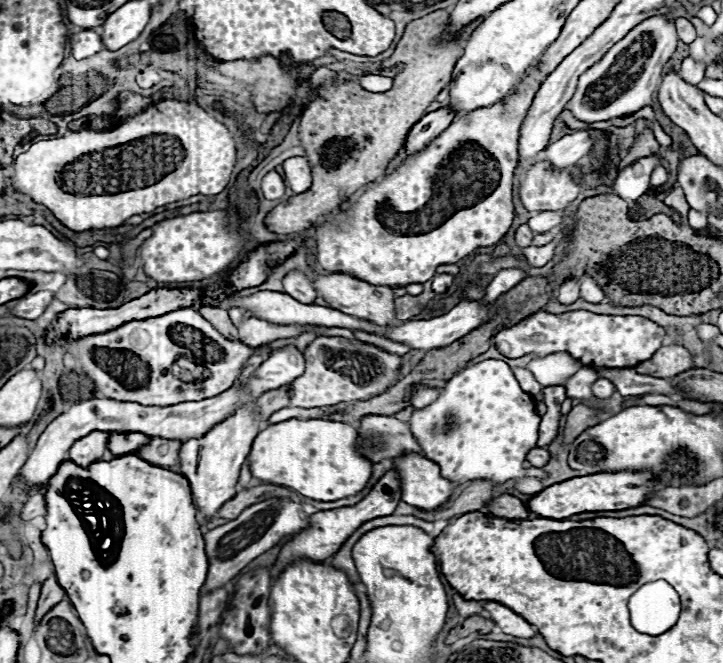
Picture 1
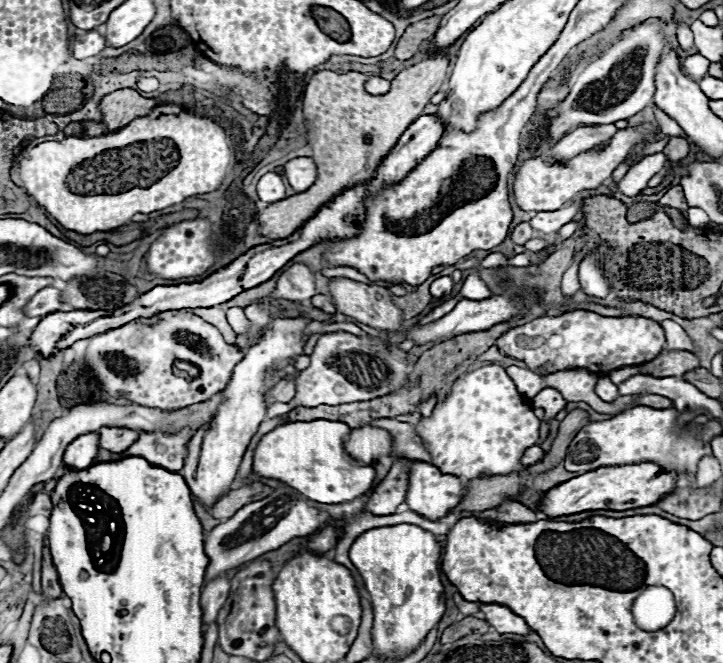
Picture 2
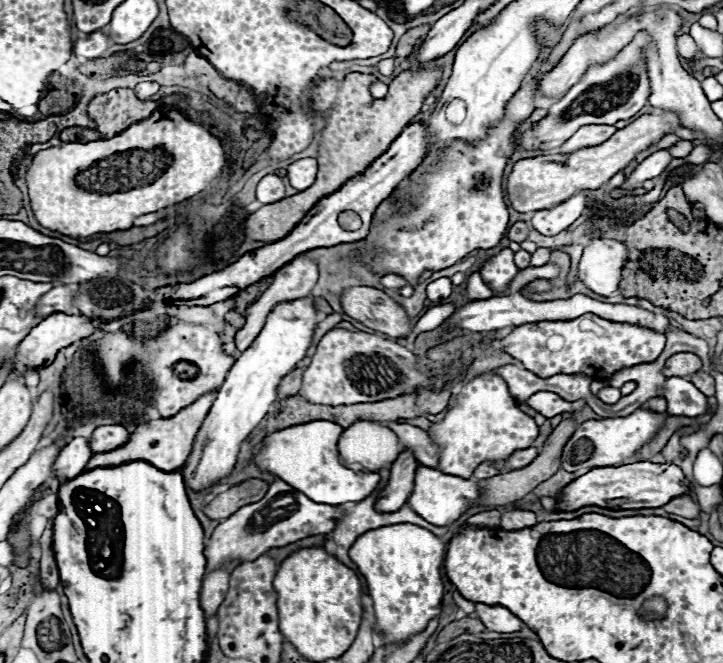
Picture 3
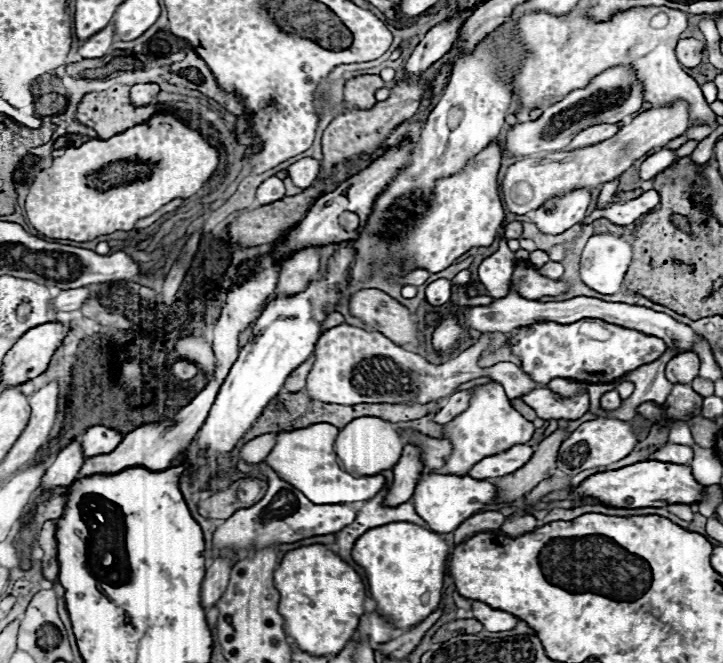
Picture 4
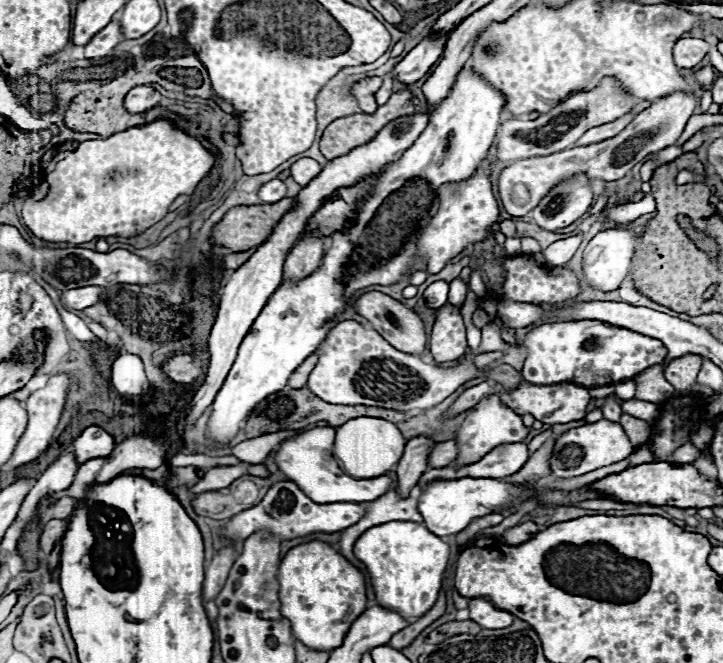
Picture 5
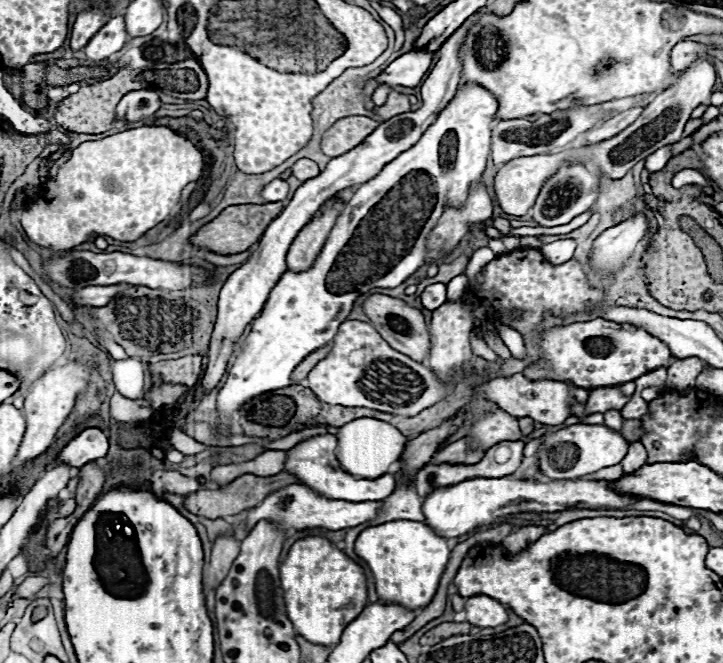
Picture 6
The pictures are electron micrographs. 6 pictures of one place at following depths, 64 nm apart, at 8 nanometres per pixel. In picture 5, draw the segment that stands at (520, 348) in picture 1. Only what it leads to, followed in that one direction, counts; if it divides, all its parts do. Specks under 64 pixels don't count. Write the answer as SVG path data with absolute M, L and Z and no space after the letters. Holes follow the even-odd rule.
M600 320L542 324L528 332L520 346L528 350L522 376L532 384L572 382L580 386L608 386L630 380L652 364L662 364L668 354L660 340Z

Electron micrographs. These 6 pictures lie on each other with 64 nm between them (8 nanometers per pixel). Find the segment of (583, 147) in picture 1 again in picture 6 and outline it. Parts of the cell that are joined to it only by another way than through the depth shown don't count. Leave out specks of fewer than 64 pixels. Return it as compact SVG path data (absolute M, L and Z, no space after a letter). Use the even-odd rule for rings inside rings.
M634 106L634 108L630 108L630 110L624 110L624 112L616 114L616 116L612 116L612 118L606 120L602 126L596 126L596 128L592 128L590 132L586 132L586 134L584 134L586 142L588 142L588 144L596 144L596 142L602 142L602 140L608 140L608 138L616 136L616 134L622 132L628 124L632 124L632 122L640 116L642 110L644 110L642 106Z

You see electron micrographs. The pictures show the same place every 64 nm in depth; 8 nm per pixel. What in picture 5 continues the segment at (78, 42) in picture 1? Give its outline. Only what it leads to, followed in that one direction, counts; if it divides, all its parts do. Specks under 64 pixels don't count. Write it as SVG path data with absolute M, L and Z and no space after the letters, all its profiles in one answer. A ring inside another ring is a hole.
M112 20L106 28L102 28L86 46L84 54L86 58L104 58L110 56L112 50L122 42L122 32L120 32L120 22Z

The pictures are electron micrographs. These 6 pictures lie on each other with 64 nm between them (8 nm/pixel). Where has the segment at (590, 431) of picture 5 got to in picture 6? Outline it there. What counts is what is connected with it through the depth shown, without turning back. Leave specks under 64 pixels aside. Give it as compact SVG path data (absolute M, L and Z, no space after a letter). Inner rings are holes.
M572 424L556 432L546 432L540 440L536 458L538 458L538 468L544 476L552 480L564 480L564 478L580 478L598 472L606 466L620 464L626 452L628 452L628 442L624 440L624 436L606 428L604 424Z

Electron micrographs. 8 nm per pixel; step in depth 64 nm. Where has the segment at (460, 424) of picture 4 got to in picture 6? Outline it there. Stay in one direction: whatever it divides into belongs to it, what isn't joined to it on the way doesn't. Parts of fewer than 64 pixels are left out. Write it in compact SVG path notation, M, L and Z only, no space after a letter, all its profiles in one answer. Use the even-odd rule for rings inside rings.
M496 410L496 412L486 412L478 422L474 422L468 436L474 440L474 446L488 450L490 446L504 440L520 440L522 432L514 416L506 414L504 410Z

